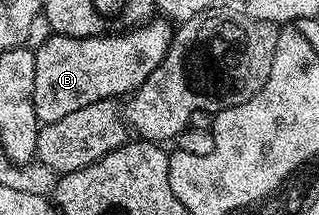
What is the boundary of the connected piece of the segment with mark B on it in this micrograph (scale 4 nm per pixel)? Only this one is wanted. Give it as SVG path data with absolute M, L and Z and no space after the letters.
M154 17L140 27L111 35L80 39L50 34L50 39L35 51L33 104L38 124L59 121L59 117L67 117L67 113L75 113L83 109L83 105L117 99L136 91L169 52L174 30L174 24L168 18Z

